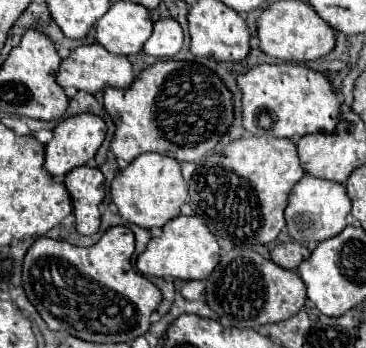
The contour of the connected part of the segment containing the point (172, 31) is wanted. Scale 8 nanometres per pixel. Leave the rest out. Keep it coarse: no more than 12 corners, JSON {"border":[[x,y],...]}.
{"border":[[174,18],[154,22],[142,52],[172,58],[184,42]]}

